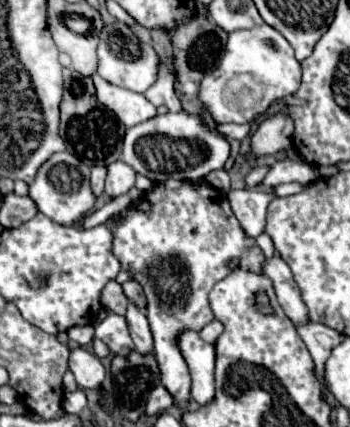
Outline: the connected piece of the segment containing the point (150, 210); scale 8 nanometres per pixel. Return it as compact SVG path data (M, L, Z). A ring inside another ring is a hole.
M163 180L153 182L153 188L143 194L141 202L133 208L111 216L105 226L113 232L113 254L121 262L125 270L129 270L131 278L137 280L147 298L147 320L151 326L151 334L155 340L155 358L161 370L163 386L175 396L175 404L185 406L189 400L191 378L187 362L179 350L179 336L185 330L201 330L205 324L215 320L209 308L209 292L211 288L229 276L233 268L229 262L233 258L239 260L237 268L263 274L263 262L267 260L263 250L257 246L255 238L247 236L235 218L225 192L209 186L207 182L189 182L189 180Z

